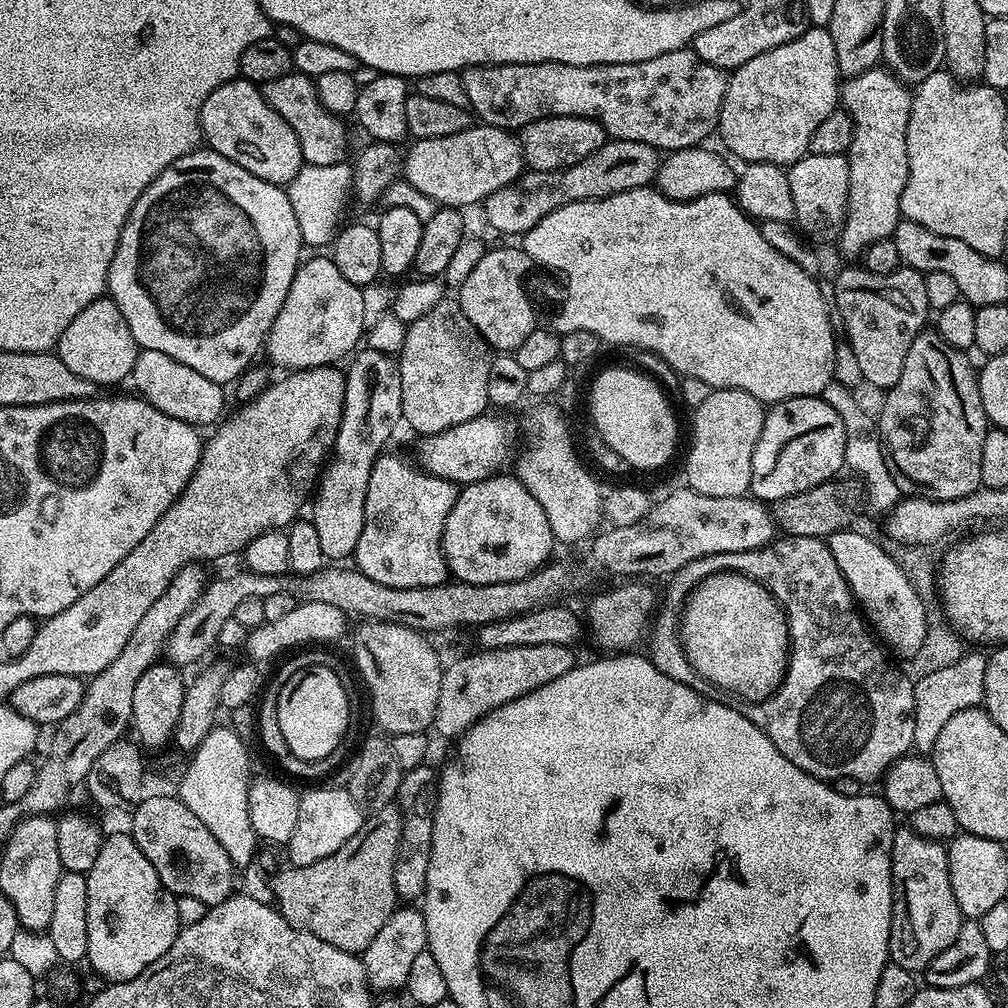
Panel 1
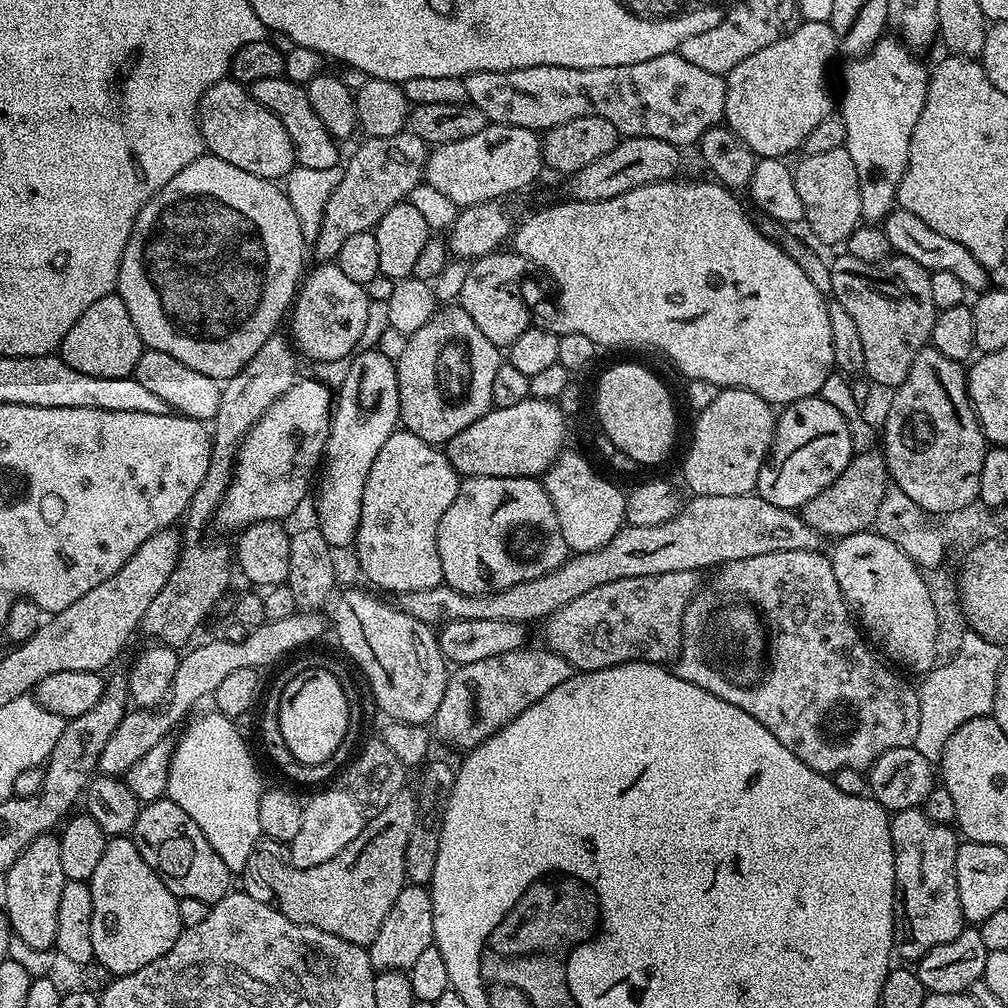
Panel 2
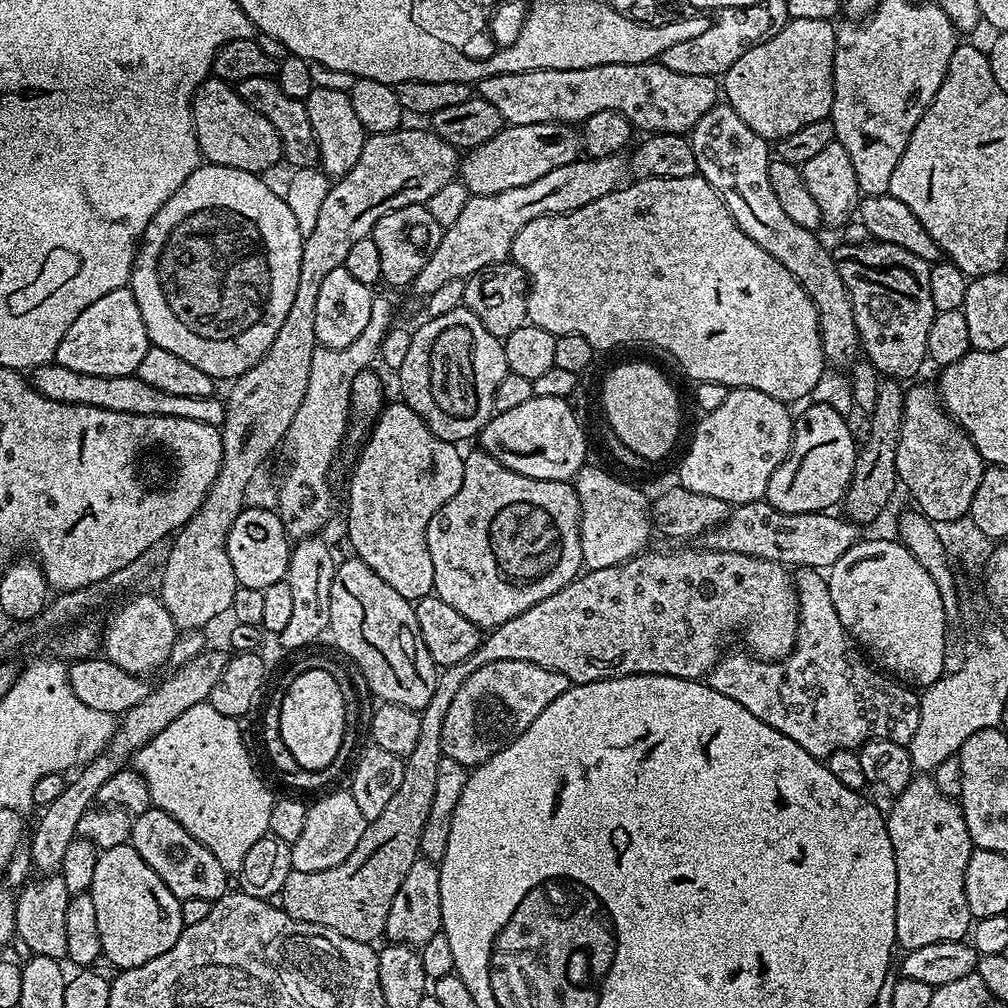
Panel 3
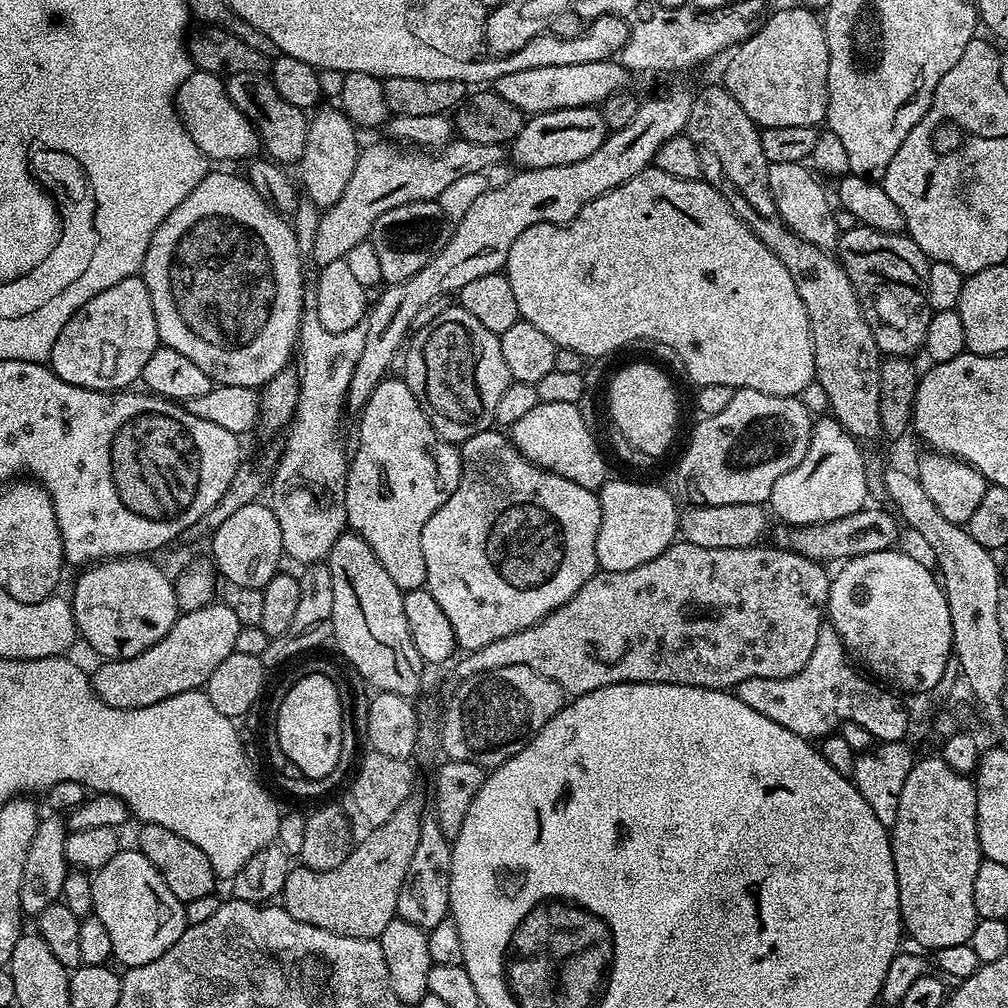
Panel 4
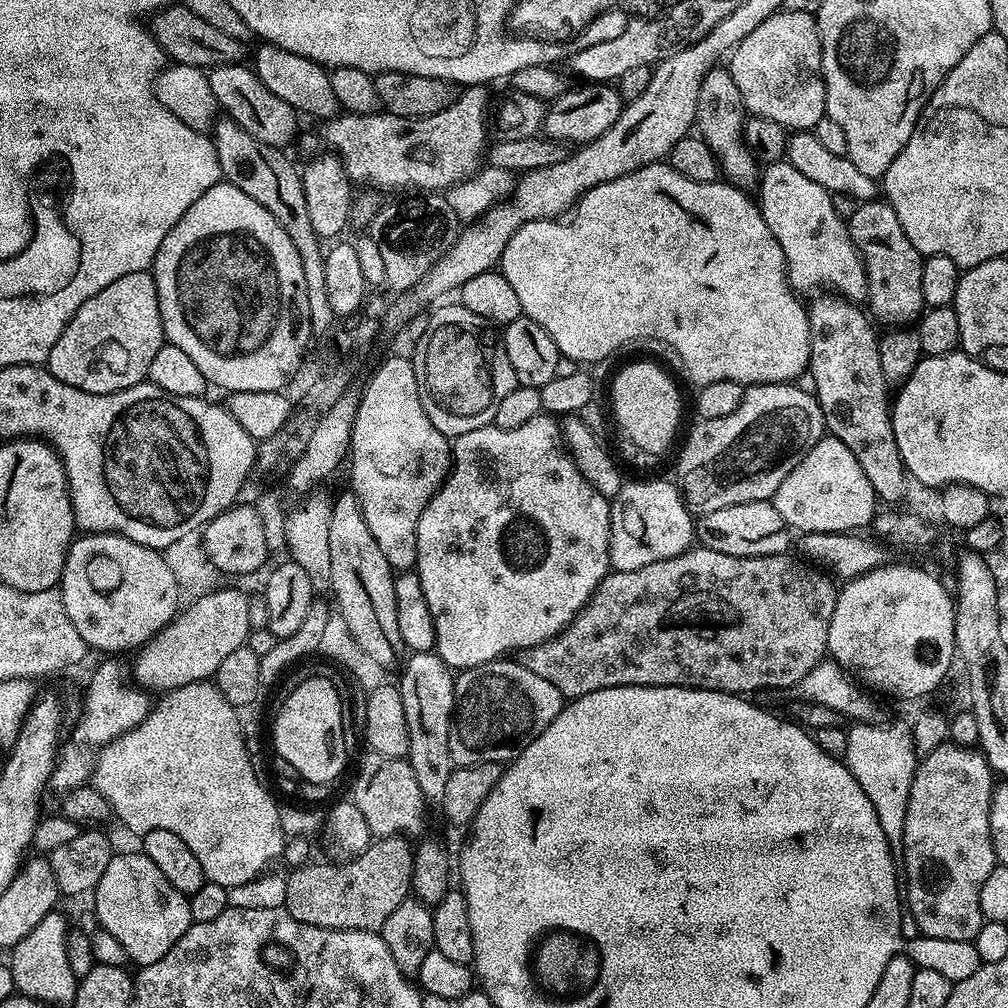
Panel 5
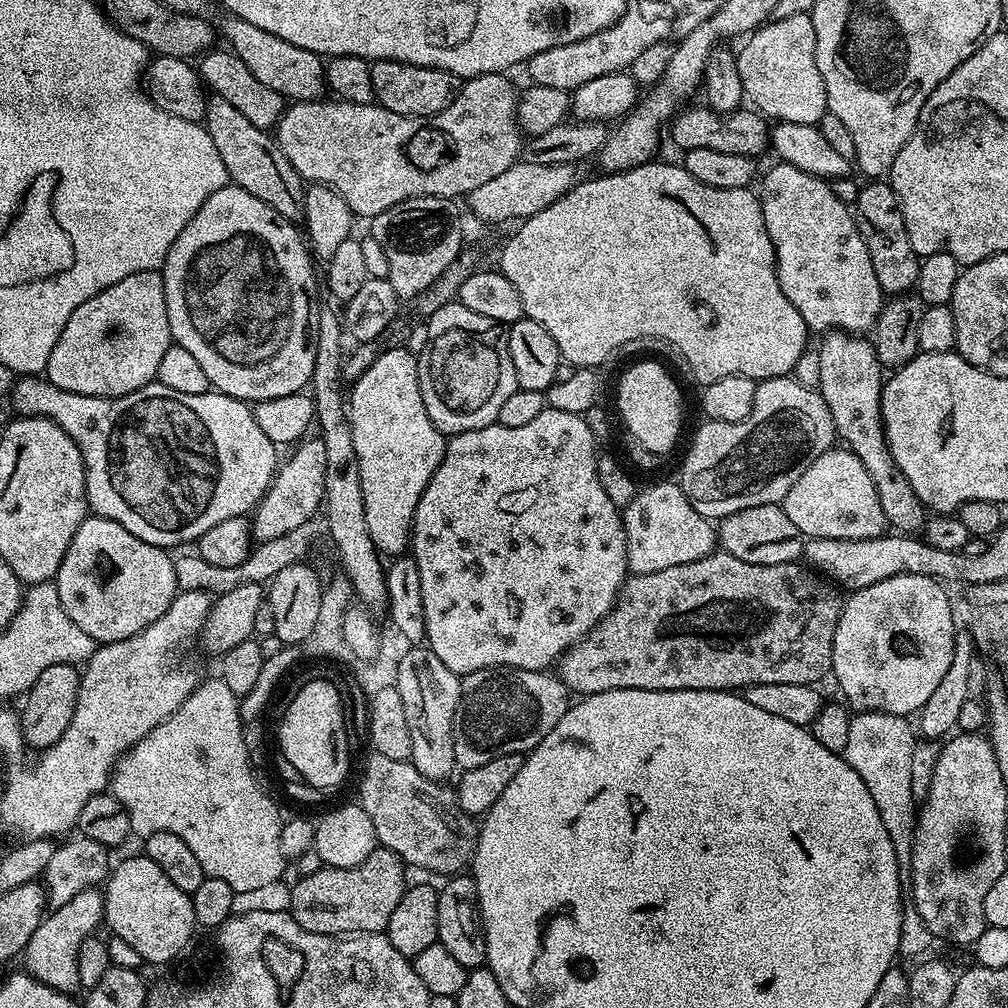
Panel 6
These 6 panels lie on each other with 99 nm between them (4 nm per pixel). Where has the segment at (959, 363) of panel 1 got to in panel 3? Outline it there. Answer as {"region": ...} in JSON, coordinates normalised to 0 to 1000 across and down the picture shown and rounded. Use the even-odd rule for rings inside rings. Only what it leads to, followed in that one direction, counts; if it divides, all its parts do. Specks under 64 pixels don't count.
{"region":[[[906,380],[897,390],[897,410],[889,447],[889,475],[905,491],[908,503],[926,520],[960,511],[966,486],[974,478],[977,458],[966,438],[935,404],[933,390],[921,381]]]}

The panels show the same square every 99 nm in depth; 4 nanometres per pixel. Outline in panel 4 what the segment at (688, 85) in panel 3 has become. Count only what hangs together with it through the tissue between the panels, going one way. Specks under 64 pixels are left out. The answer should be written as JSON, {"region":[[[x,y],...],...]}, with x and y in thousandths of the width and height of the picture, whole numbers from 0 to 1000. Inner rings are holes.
{"region":[[[610,59],[593,62],[577,62],[569,65],[534,65],[526,69],[510,69],[510,73],[498,73],[490,80],[490,90],[506,105],[514,105],[525,116],[546,109],[585,107],[598,104],[611,91],[624,86],[625,72]]]}

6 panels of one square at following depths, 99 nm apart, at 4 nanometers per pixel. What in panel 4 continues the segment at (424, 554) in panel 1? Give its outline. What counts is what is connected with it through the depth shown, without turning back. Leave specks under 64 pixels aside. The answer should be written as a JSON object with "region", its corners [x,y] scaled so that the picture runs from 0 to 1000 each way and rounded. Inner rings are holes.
{"region":[[[382,375],[367,391],[360,409],[356,410],[357,438],[353,449],[348,449],[343,478],[344,523],[356,530],[375,550],[383,569],[398,587],[415,585],[423,580],[423,554],[419,551],[419,522],[427,518],[427,510],[450,490],[456,477],[456,450],[453,441],[444,439],[431,427],[419,403],[411,395],[405,380],[399,375]]]}

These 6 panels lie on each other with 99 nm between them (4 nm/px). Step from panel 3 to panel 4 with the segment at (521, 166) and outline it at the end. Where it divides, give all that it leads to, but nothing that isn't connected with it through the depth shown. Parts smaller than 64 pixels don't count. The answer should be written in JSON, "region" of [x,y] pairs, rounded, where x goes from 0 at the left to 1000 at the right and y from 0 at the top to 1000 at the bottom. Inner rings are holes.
{"region":[[[594,106],[563,107],[562,109],[546,109],[536,111],[533,115],[521,118],[518,129],[506,144],[506,159],[521,167],[545,167],[546,165],[562,165],[565,161],[577,161],[577,157],[585,157],[593,145],[605,133],[599,120],[599,112]]]}

